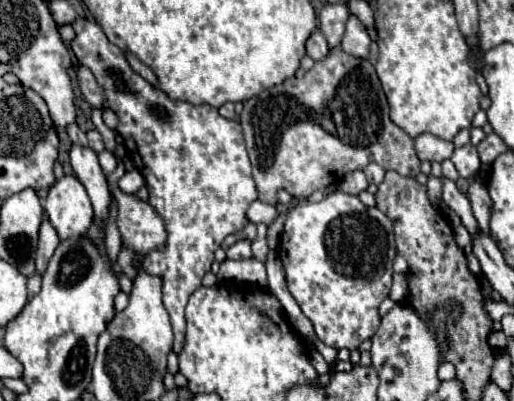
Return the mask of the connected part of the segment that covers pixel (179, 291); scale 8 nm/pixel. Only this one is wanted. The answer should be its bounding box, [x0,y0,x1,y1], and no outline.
[70,16,258,354]

